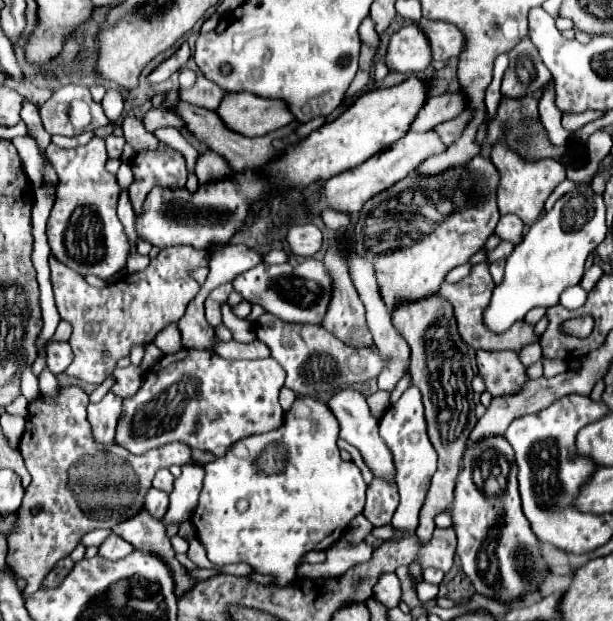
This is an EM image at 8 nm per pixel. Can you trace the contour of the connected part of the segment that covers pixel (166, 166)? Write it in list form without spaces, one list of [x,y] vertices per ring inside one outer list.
[[[161,146],[159,150],[139,152],[131,160],[131,170],[135,180],[129,186],[129,196],[137,212],[141,212],[143,200],[151,188],[181,188],[187,180],[185,158],[167,146]]]

